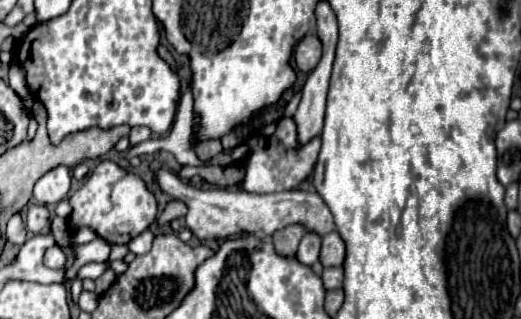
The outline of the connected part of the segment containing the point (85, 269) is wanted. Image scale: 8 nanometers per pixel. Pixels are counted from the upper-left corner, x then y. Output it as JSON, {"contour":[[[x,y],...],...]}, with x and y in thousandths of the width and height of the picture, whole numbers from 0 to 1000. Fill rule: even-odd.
{"contour":[[[167,824],[167,831],[159,831],[148,856],[148,868],[152,875],[171,875],[184,878],[202,843],[209,837],[209,824]]]}

